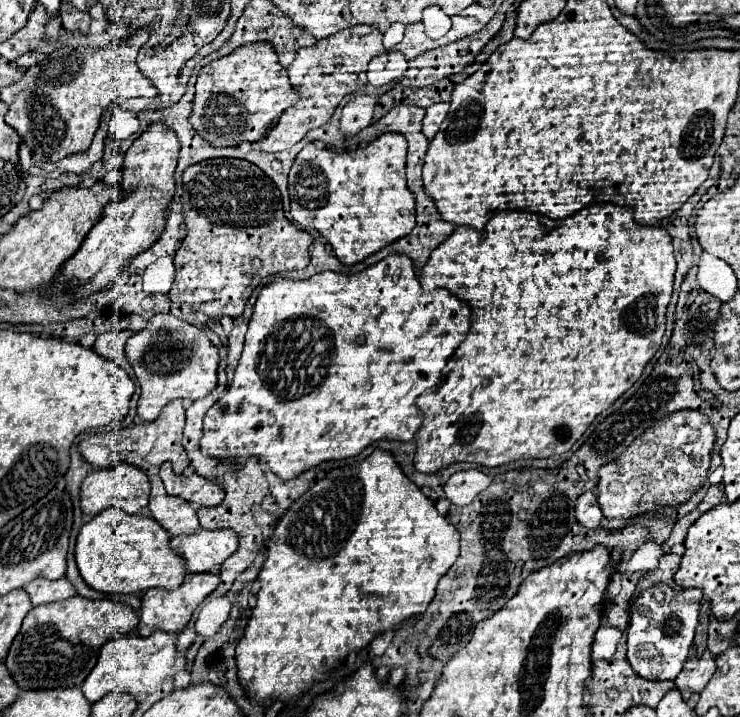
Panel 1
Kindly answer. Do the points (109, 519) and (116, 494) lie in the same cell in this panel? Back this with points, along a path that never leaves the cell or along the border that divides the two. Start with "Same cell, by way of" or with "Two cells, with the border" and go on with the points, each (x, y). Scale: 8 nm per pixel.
Two cells, with the border (94, 516), (111, 507), (120, 508), (120, 510), (129, 515), (144, 514)

